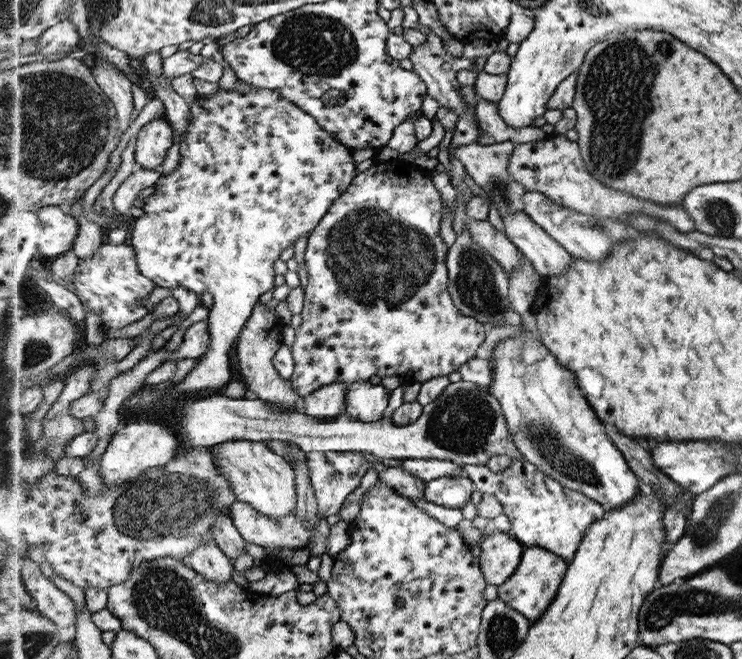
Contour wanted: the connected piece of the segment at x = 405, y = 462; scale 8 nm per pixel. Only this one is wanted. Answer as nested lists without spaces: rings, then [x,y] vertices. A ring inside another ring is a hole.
[[[402,459],[398,461],[398,467],[424,482],[430,482],[430,480],[437,480],[446,476],[464,476],[464,467],[449,461],[435,459]]]

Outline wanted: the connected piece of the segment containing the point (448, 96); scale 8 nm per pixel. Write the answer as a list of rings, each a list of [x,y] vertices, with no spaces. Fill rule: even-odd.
[[[432,32],[427,34],[426,39],[427,42],[423,46],[412,48],[410,61],[414,64],[414,72],[427,83],[427,94],[434,98],[440,107],[446,107],[453,110],[456,117],[472,114],[472,120],[474,120],[476,130],[478,130],[478,135],[480,135],[481,130],[479,121],[476,118],[475,109],[469,108],[469,106],[462,101],[462,97],[460,97],[458,91],[460,84],[456,81],[456,73],[460,72],[460,70],[472,70],[479,73],[486,66],[486,60],[488,60],[488,58],[456,58],[444,50],[442,38],[435,33]]]

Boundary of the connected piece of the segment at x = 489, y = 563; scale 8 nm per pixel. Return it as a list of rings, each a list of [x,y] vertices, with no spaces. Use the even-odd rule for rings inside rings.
[[[492,532],[481,538],[480,566],[489,585],[499,587],[514,574],[522,559],[525,547],[514,536],[504,532]]]

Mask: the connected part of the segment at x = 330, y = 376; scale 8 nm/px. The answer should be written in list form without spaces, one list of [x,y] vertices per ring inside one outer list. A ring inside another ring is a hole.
[[[392,160],[377,161],[373,168],[358,173],[351,185],[332,204],[326,216],[315,226],[309,234],[308,243],[304,252],[306,266],[304,269],[308,274],[308,285],[304,288],[304,303],[301,316],[302,324],[296,328],[297,337],[291,347],[294,361],[294,372],[286,380],[292,385],[300,398],[308,396],[321,386],[330,385],[335,382],[352,383],[360,380],[369,380],[371,376],[399,376],[402,375],[407,380],[415,382],[426,382],[434,377],[447,376],[451,372],[457,371],[459,366],[472,360],[476,349],[482,344],[486,330],[484,324],[480,324],[474,318],[464,316],[458,308],[454,306],[448,286],[448,268],[446,267],[446,254],[448,254],[448,244],[442,238],[442,216],[444,216],[444,190],[436,186],[432,181],[432,173],[429,170],[420,169],[420,166],[410,164],[408,161]]]

